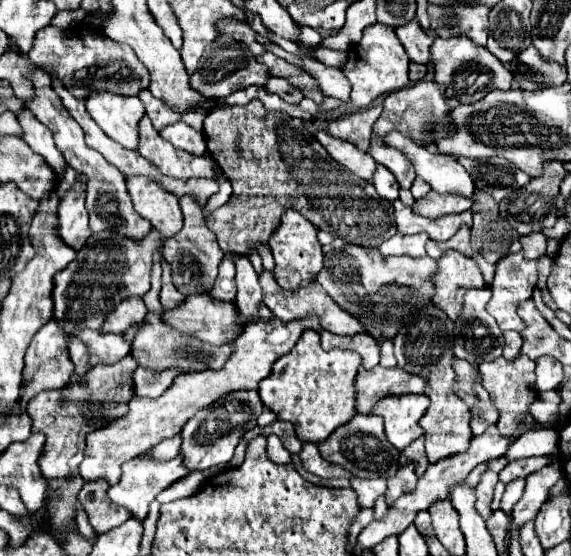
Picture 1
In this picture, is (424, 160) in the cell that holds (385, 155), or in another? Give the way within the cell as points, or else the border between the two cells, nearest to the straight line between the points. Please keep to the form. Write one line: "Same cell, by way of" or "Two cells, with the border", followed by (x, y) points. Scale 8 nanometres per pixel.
Two cells, with the border (382, 139), (386, 145), (395, 147), (406, 155), (414, 166), (417, 178)

